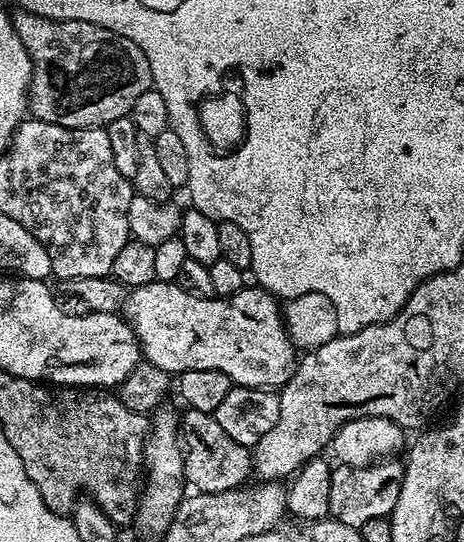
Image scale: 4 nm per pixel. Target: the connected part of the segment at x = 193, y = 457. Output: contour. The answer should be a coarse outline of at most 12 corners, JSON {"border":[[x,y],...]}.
{"border":[[213,415],[180,418],[187,483],[197,493],[241,487],[253,453]]}

